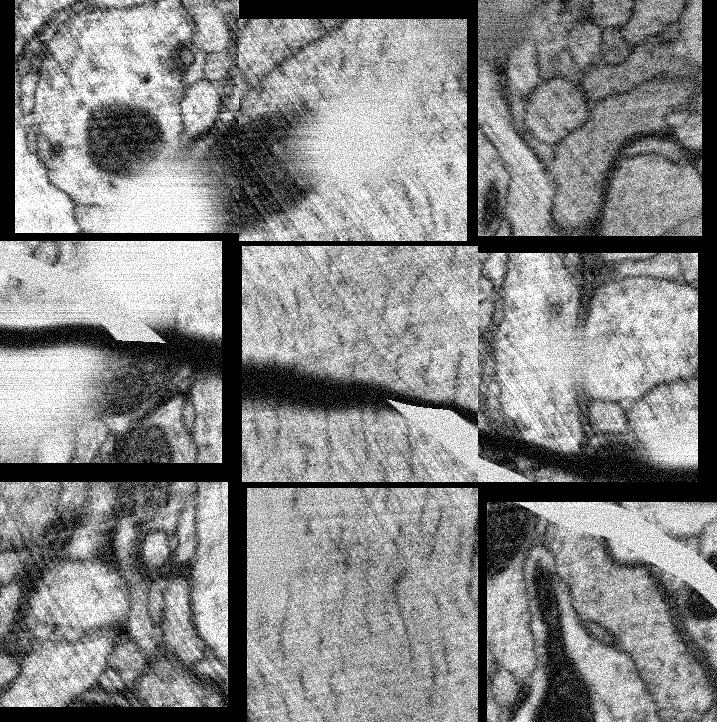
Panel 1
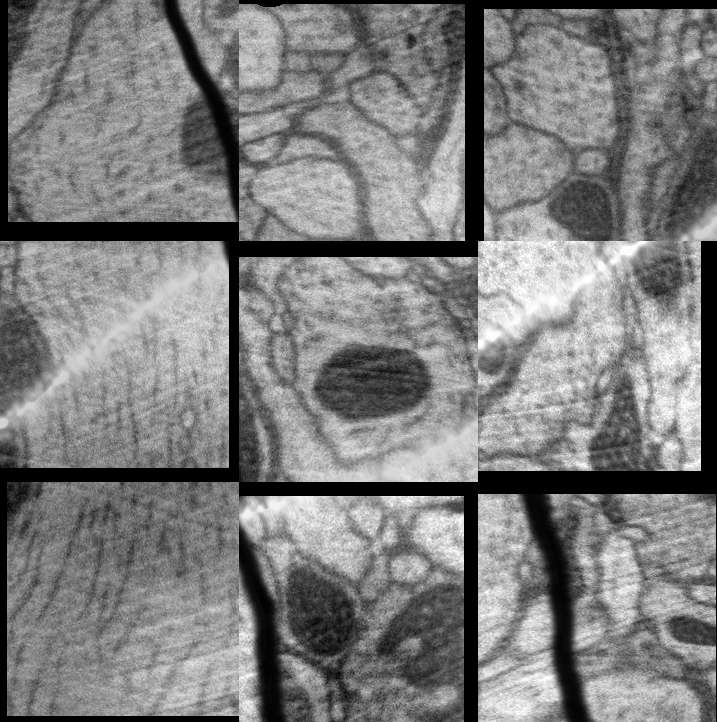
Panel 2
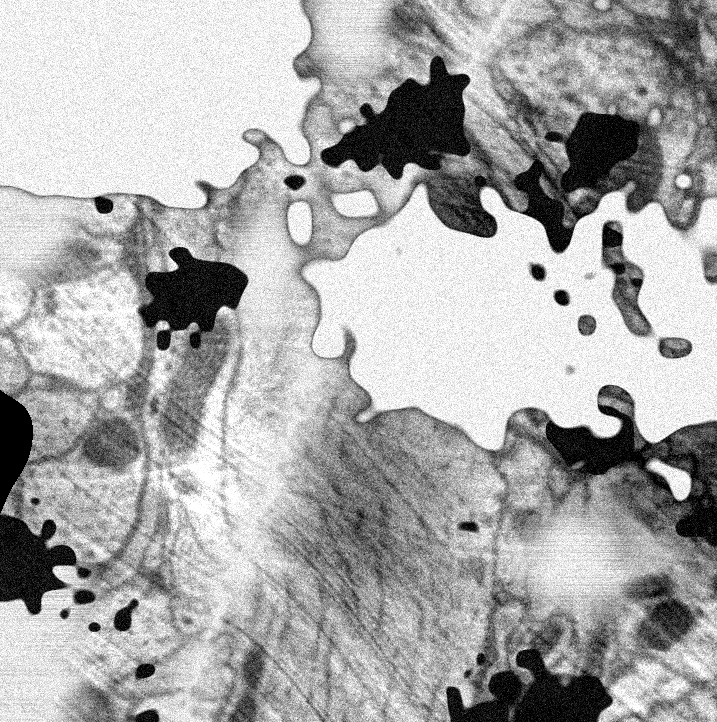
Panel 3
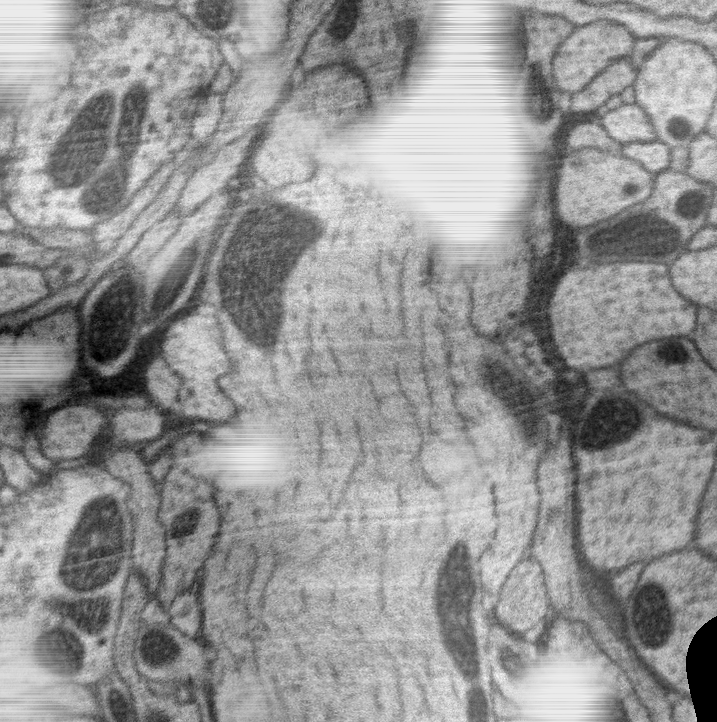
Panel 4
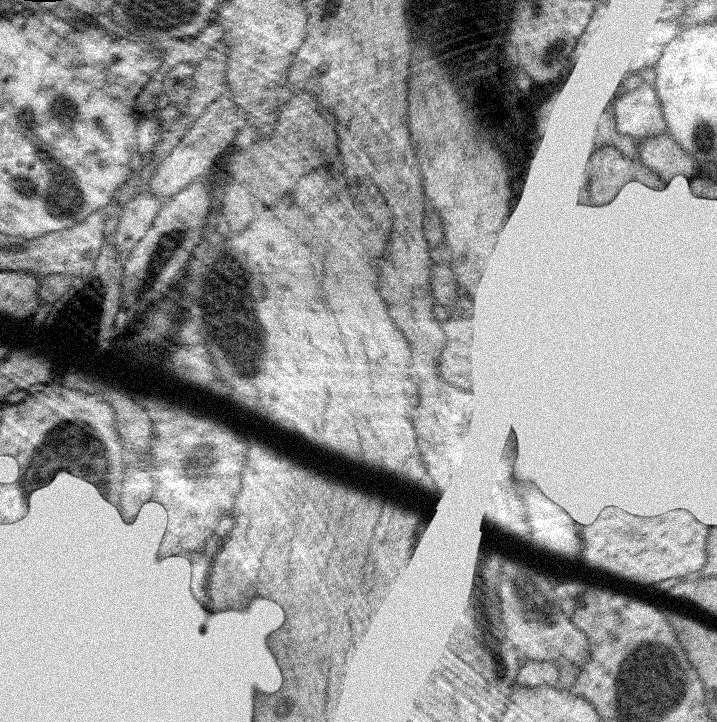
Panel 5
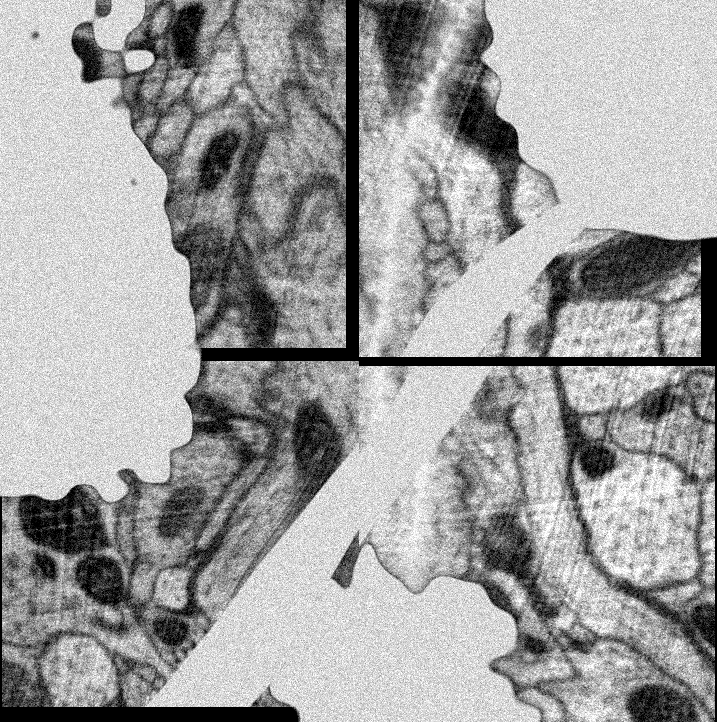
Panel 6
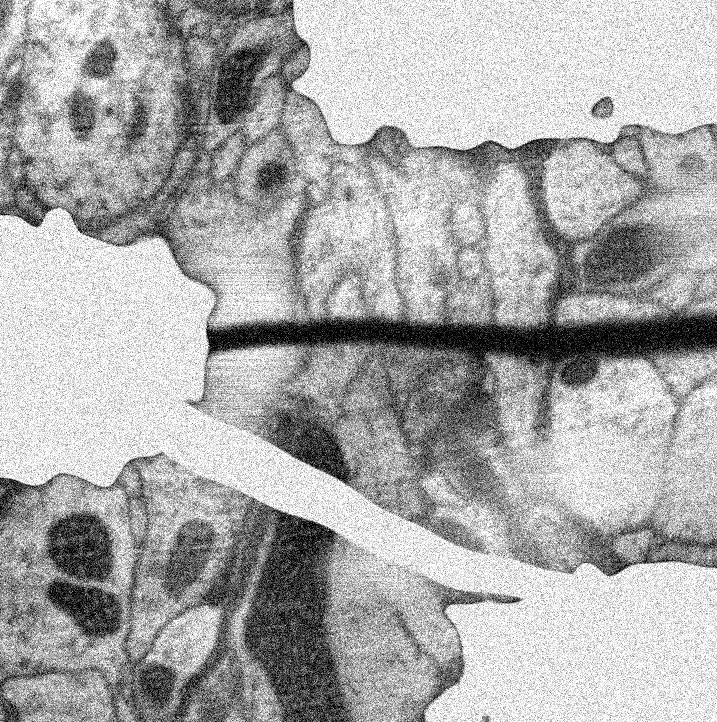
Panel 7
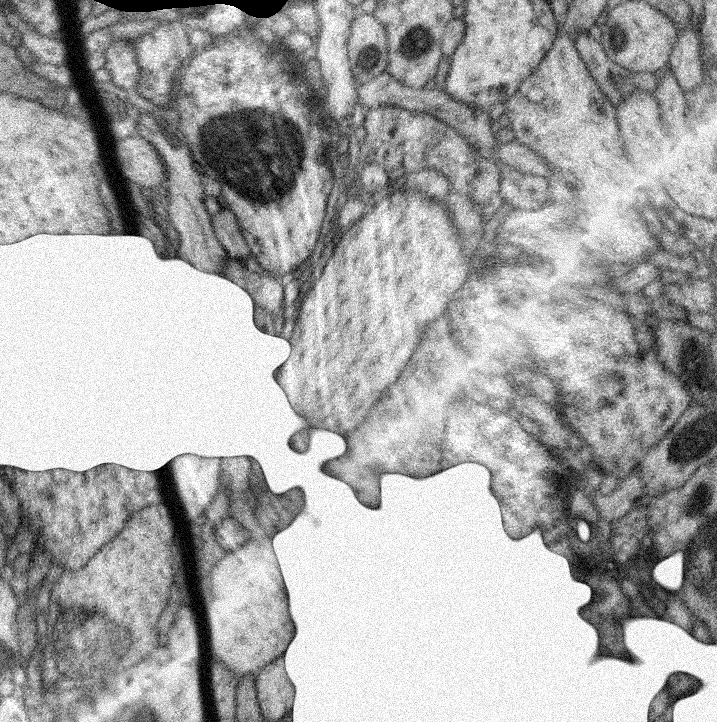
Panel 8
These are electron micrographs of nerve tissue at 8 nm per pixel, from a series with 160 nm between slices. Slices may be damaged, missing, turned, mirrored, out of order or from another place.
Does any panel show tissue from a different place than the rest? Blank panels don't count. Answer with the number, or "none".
8

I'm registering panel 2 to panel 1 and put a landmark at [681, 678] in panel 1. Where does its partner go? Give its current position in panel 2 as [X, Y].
[505, 415]

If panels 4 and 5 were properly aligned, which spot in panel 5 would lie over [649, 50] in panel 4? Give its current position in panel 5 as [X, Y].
[678, 21]

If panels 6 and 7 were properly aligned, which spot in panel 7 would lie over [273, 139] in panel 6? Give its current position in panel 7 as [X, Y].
[303, 185]

